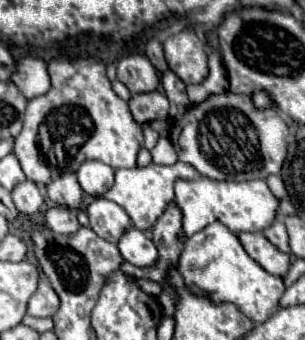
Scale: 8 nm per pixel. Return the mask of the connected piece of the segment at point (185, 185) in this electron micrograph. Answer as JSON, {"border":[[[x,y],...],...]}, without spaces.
{"border":[[[205,176],[193,180],[175,182],[175,202],[183,212],[183,232],[181,238],[203,230],[207,224],[219,220],[231,232],[261,232],[275,220],[279,200],[271,194],[265,180],[245,180],[245,182],[217,182]]]}

